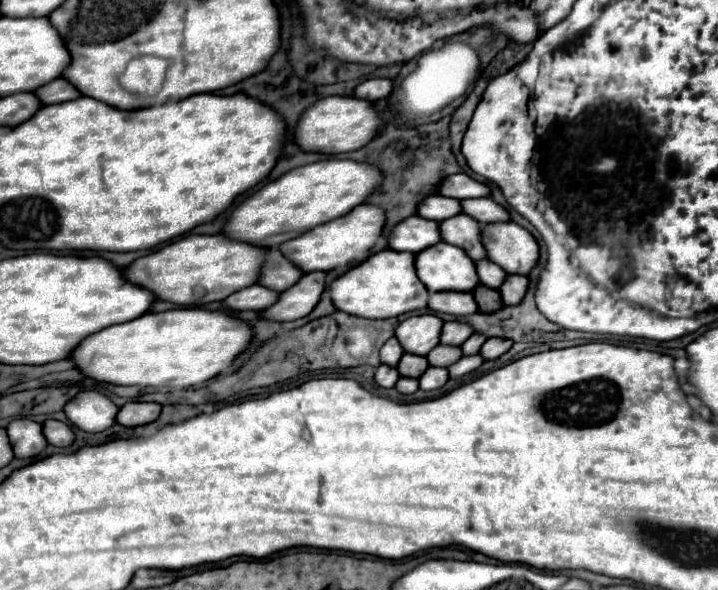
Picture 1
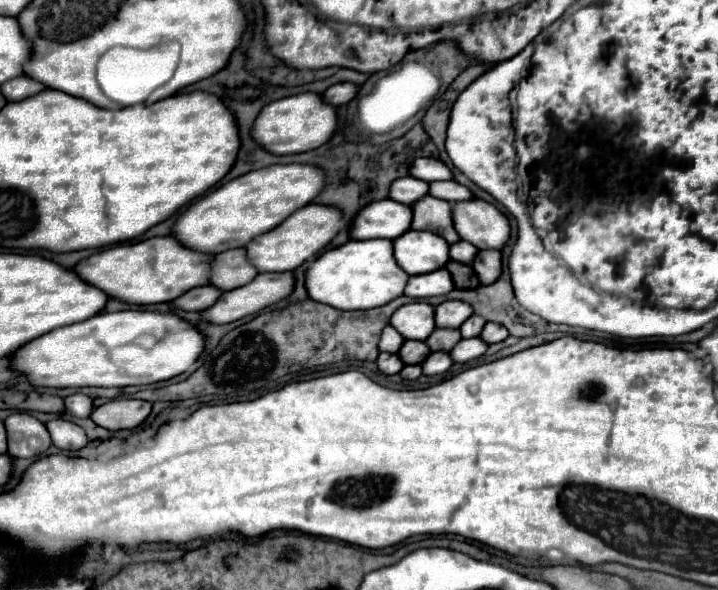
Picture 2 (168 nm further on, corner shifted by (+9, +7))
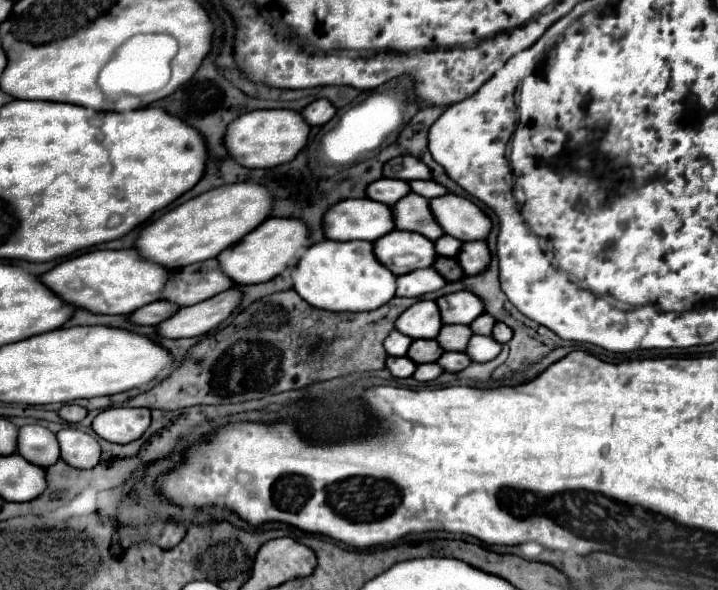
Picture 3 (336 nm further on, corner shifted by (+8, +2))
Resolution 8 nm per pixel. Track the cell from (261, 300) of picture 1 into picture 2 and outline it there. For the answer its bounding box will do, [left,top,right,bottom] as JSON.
[172,286,224,310]

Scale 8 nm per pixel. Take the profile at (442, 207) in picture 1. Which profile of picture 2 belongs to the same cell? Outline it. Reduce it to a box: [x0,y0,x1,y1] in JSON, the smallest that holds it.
[390,176,428,206]

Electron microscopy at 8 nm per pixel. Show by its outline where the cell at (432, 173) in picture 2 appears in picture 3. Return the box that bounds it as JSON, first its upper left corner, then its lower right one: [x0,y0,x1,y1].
[383,155,431,181]

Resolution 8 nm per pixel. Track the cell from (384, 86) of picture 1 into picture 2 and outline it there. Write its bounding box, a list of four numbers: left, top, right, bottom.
[322,82,360,106]

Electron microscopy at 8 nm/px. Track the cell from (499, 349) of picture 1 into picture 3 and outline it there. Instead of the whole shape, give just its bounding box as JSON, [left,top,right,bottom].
[493,323,513,343]

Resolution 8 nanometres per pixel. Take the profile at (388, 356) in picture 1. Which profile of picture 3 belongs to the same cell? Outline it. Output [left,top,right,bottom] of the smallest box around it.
[385,329,413,357]

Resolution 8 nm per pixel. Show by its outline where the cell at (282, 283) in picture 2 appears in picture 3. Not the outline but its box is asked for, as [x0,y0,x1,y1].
[155,289,239,339]

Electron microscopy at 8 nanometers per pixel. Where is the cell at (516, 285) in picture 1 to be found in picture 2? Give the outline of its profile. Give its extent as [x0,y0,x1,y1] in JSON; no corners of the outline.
[472,252,502,284]

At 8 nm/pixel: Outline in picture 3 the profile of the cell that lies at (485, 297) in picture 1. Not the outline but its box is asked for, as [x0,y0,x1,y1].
[433,257,463,281]

